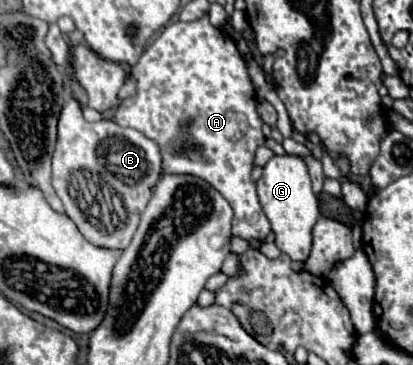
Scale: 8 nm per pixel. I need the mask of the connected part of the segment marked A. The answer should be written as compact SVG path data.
M208 16L166 26L164 32L140 56L140 62L132 68L132 74L138 80L138 94L120 104L116 110L116 124L136 128L146 138L152 138L160 146L162 170L166 174L190 174L214 186L234 210L232 236L264 242L270 234L270 222L258 202L252 170L254 154L266 138L262 134L262 120L256 112L256 92L254 86L250 86L252 80L238 48L234 56L234 46L234 40L220 28L212 26Z

